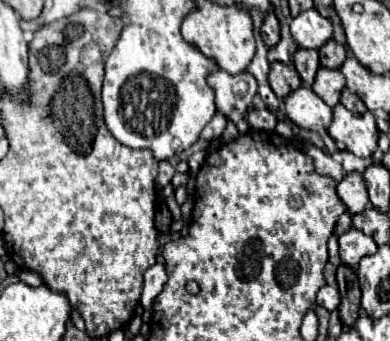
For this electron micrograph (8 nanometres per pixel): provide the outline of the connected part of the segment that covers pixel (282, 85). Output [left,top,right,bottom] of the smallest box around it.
[269,63,301,99]

